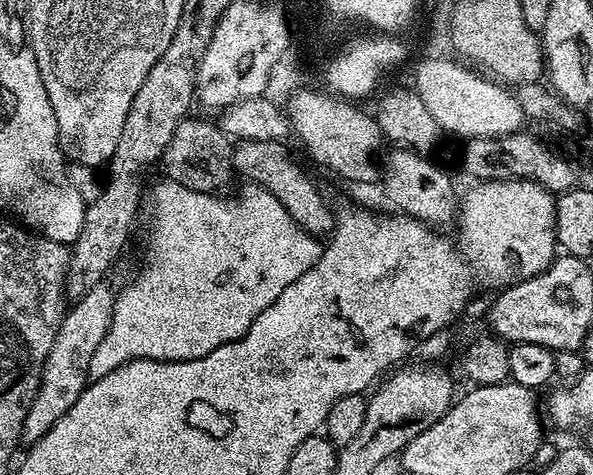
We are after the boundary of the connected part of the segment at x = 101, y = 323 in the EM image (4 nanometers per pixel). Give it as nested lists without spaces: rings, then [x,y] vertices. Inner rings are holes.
[[[101,283],[79,297],[73,304],[76,306],[73,309],[71,306],[65,312],[58,335],[54,335],[54,347],[50,347],[50,355],[46,355],[40,386],[24,420],[22,437],[25,442],[42,439],[42,435],[46,435],[46,431],[50,431],[50,427],[54,427],[54,423],[58,423],[58,419],[62,419],[62,415],[66,415],[74,403],[78,403],[82,391],[88,388],[90,359],[94,359],[94,351],[98,351],[98,343],[102,343],[110,327],[113,300],[114,289],[108,283]]]

